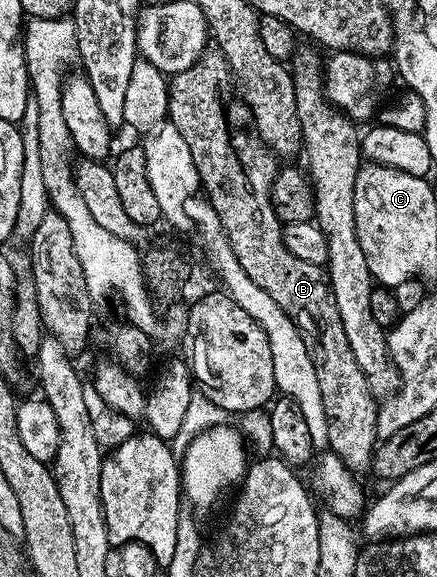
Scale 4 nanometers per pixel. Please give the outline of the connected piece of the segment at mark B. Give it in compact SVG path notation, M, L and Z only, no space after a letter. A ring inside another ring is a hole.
M211 50L205 53L198 63L168 81L169 85L169 115L168 123L174 124L183 134L187 146L191 146L191 158L195 162L197 179L210 206L219 214L219 222L227 234L227 242L231 242L231 250L235 250L235 258L239 258L239 266L247 270L247 278L251 278L255 286L260 286L271 295L284 312L296 323L304 345L307 346L311 360L315 364L315 374L318 375L319 392L323 397L323 408L327 414L328 451L334 452L343 460L354 474L368 469L373 462L373 450L379 439L376 432L378 403L370 393L366 376L359 368L355 354L351 351L342 319L339 317L333 291L330 288L328 271L320 264L300 261L291 254L282 242L280 220L274 214L273 201L270 198L270 188L274 184L277 171L281 167L278 155L273 152L257 133L247 130L237 131L229 137L229 124L225 121L225 108L221 105L221 70L228 64L224 54ZM258 217L268 217L273 225L269 228L269 236L265 236L264 227L253 228L259 221Z

